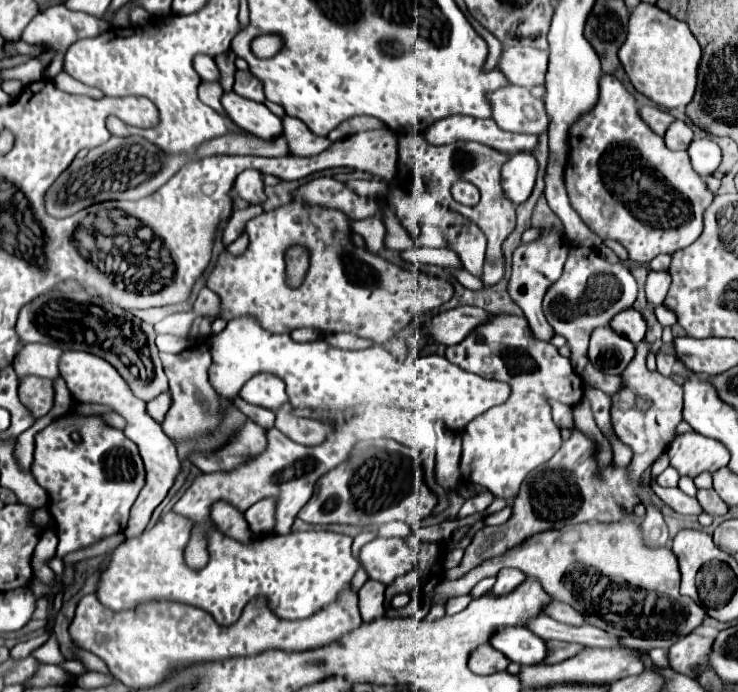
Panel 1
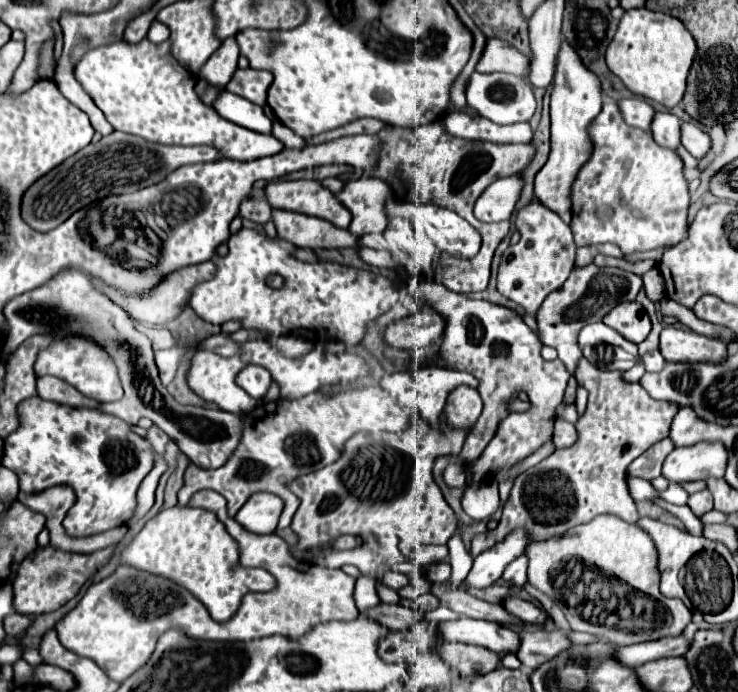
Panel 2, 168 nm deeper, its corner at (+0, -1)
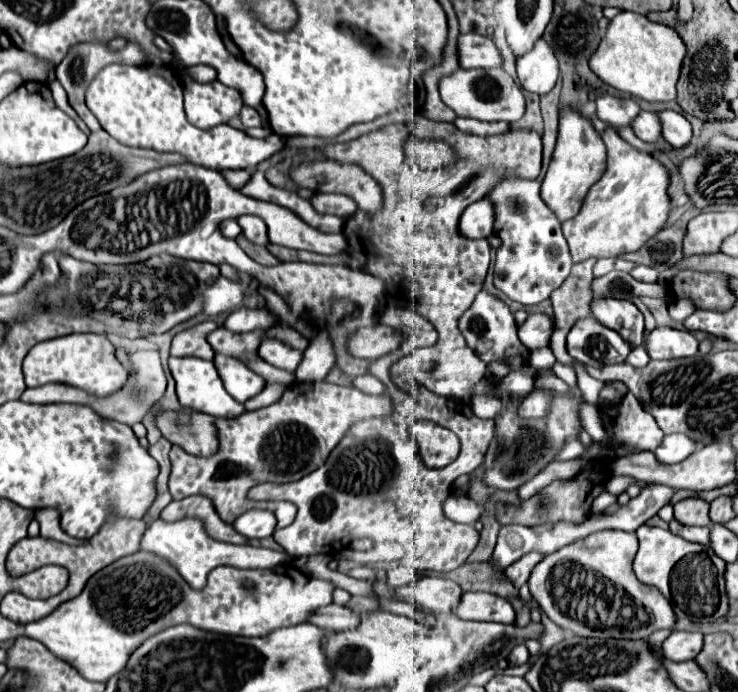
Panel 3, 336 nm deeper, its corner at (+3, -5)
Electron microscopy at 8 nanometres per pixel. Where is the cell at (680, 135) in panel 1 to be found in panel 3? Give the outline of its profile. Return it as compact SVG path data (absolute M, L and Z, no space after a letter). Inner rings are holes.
M639 112L639 118L631 122L635 136L643 142L659 142L661 140L661 122L653 112Z

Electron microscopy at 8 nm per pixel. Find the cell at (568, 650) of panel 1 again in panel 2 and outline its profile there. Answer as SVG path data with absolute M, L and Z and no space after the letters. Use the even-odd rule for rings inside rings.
M560 630L532 632L532 634L524 632L520 636L522 642L516 656L530 670L540 668L546 660L552 660L554 656L558 656L558 652L564 652L566 648L572 646L572 642Z

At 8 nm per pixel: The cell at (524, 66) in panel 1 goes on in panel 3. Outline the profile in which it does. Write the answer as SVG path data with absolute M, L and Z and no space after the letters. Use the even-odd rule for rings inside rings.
M469 32L459 34L459 66L461 68L499 68L501 54L491 38Z

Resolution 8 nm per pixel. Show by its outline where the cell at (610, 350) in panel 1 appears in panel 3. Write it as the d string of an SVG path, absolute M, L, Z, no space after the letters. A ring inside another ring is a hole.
M579 318L567 334L567 352L585 366L625 362L631 346L595 318Z

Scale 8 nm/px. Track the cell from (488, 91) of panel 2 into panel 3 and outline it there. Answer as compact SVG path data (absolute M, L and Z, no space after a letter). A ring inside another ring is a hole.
M459 68L459 72L453 72L451 76L443 76L443 80L439 80L439 94L441 100L457 116L465 116L465 118L475 118L485 122L499 122L499 120L515 122L525 114L525 98L521 88L501 68L491 68L491 70Z

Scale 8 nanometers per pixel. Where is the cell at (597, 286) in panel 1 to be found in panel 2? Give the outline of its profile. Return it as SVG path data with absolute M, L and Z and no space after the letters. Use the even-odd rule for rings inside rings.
M588 264L582 268L574 268L570 278L562 284L562 288L554 290L540 306L536 322L542 334L542 344L558 350L558 358L566 364L570 373L574 373L582 352L578 348L578 332L590 324L600 322L614 306L620 302L632 302L642 288L642 278L620 270L620 268L598 268L596 264Z

